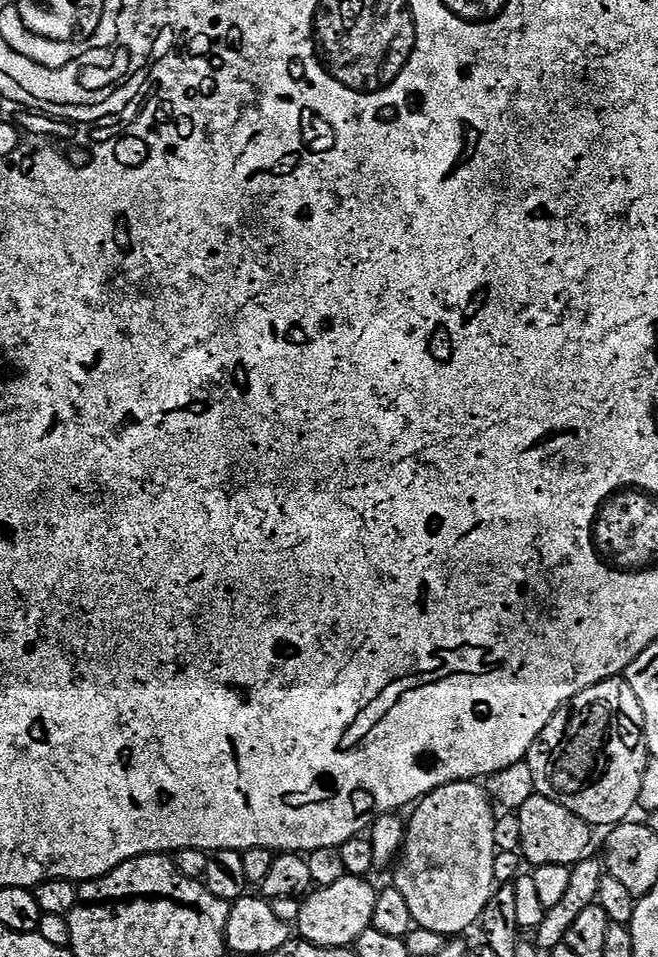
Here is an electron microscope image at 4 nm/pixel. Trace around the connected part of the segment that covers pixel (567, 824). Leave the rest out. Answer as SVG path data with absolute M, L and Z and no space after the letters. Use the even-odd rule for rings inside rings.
M535 794L532 795L531 798L529 798L528 801L526 801L526 803L521 806L521 808L518 810L518 819L519 822L521 824L521 836L520 836L520 840L519 840L519 851L521 853L525 852L526 855L529 856L530 859L533 860L533 865L536 866L541 866L541 865L563 865L563 866L575 866L579 863L581 863L581 861L583 861L585 859L587 852L588 852L588 847L591 846L592 844L592 832L589 827L589 825L587 823L585 823L585 821L581 820L579 816L575 816L570 810L566 810L566 806L562 806L561 804L558 803L557 800L555 800L555 798L553 798L551 795L548 794L543 794L544 796L541 796L541 794Z

